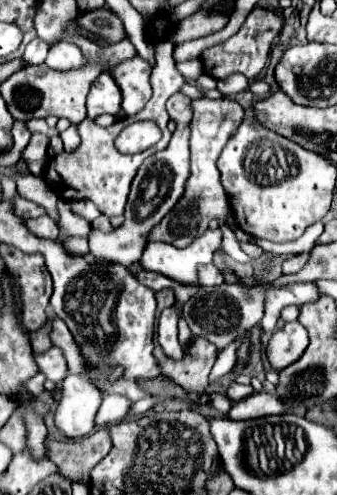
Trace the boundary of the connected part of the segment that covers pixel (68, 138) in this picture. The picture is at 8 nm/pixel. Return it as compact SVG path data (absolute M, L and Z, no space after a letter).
M71 125L63 135L61 135L63 143L65 143L65 149L67 151L73 151L75 145L79 143L79 133L77 133L77 125Z

